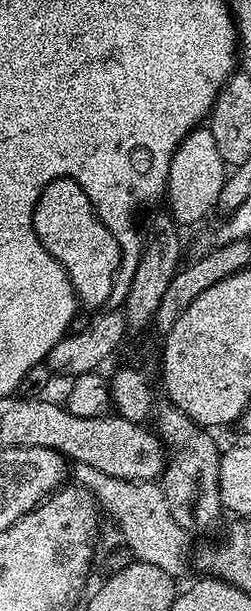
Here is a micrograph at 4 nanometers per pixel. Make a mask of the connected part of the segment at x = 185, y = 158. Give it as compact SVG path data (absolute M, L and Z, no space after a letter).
M197 128L190 131L181 140L174 156L170 160L168 185L166 187L167 209L173 222L187 228L195 222L200 222L213 209L217 209L220 193L224 187L226 167L218 152L218 144L214 144L214 136L207 128Z

